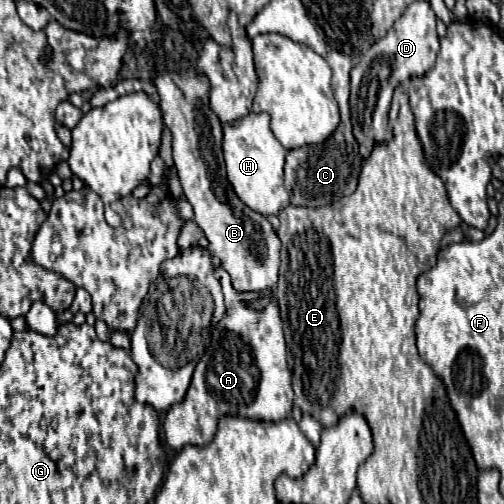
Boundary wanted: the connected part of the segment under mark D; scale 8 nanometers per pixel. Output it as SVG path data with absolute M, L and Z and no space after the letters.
M415 1L395 21L395 25L387 31L387 35L381 37L377 43L373 43L359 57L357 65L351 69L351 97L349 97L349 105L351 105L353 135L355 135L357 143L359 143L359 153L361 153L363 159L367 159L371 155L373 147L379 141L385 143L391 137L387 115L389 115L389 107L391 107L391 99L393 99L395 87L403 85L411 77L419 77L419 75L425 75L427 71L431 71L431 67L435 65L437 53L439 53L439 39L437 39L437 31L435 31L435 13L433 13L433 9L431 9L431 5L427 1Z

